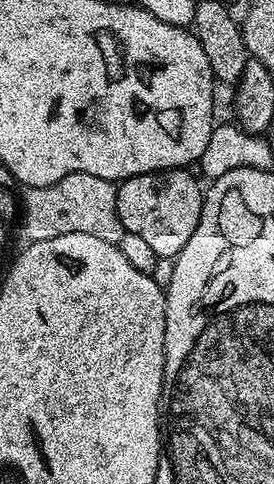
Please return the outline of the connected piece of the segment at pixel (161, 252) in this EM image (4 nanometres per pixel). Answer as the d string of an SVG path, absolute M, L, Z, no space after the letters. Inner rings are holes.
M185 168L156 170L127 178L117 186L119 220L125 233L140 236L157 253L158 258L176 258L199 224L203 186L189 173Z

